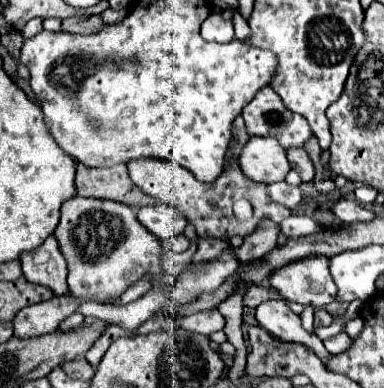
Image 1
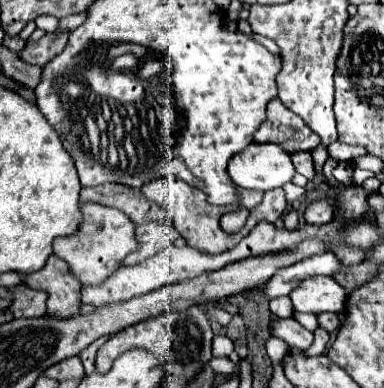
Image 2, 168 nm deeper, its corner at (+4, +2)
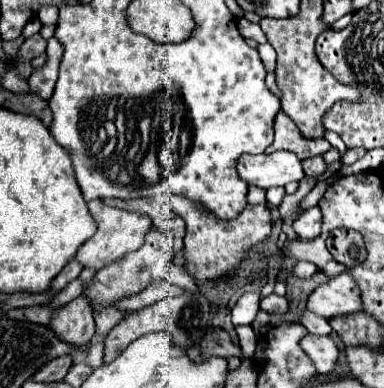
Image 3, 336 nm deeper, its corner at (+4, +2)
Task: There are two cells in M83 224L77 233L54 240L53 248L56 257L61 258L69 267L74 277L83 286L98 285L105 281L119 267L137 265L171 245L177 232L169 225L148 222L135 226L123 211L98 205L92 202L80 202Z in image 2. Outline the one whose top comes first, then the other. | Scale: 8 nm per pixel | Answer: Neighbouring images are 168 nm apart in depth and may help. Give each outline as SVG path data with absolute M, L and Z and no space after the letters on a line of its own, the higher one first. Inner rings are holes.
M80 202L80 209L83 224L77 233L54 240L54 254L68 265L70 272L83 286L98 285L122 267L123 259L138 247L136 226L123 211L106 205Z
M157 222L138 224L136 226L138 247L123 259L122 266L130 267L137 265L141 261L144 261L144 259L153 257L153 255L175 241L177 232L173 227L161 225L161 223Z

